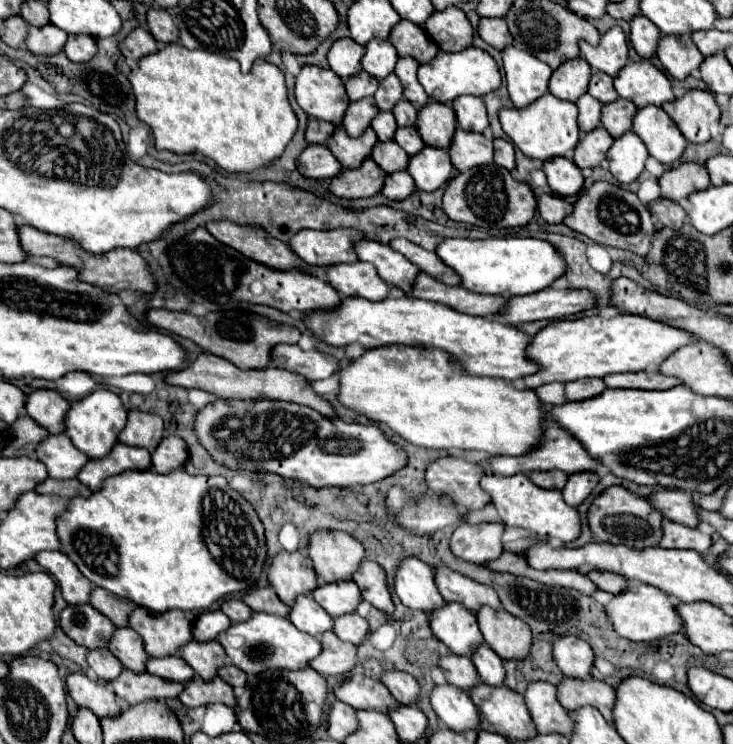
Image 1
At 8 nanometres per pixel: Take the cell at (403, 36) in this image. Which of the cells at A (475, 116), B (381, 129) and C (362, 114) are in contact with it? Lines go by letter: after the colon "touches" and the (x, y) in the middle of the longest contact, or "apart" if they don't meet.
A: apart
B: apart
C: apart

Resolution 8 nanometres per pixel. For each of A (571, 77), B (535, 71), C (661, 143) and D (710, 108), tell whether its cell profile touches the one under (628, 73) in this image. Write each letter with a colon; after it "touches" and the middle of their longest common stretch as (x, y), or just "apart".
A: apart
B: apart
C: touches (648, 105)
D: touches (667, 102)

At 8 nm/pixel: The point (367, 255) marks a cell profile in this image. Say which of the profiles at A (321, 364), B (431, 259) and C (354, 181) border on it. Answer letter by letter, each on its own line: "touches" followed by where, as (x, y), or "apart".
A: apart
B: touches (405, 257)
C: apart

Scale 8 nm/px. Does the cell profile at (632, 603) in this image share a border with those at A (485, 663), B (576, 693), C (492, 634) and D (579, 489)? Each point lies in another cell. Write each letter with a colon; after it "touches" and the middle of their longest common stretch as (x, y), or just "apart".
A: apart
B: apart
C: apart
D: apart

